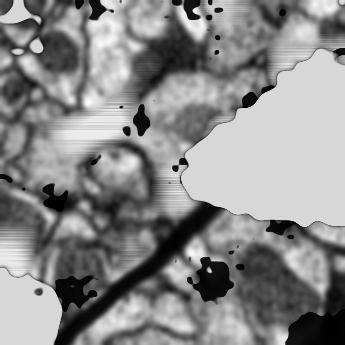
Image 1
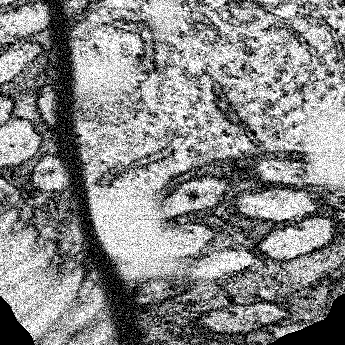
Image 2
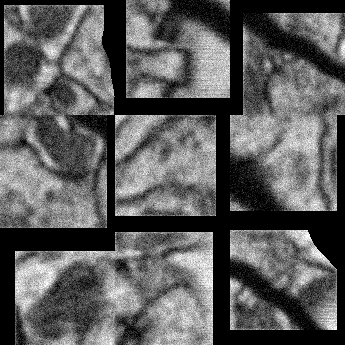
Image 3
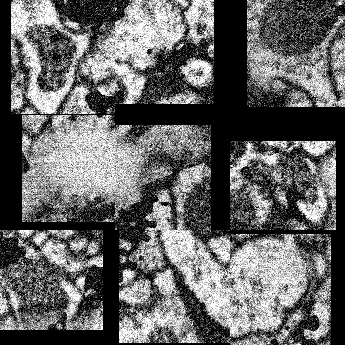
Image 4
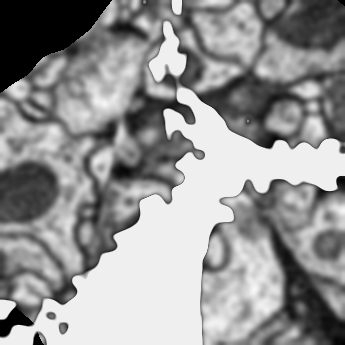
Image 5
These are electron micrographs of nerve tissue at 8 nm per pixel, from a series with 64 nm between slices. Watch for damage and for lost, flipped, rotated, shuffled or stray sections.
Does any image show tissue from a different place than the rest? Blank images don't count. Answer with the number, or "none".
2

